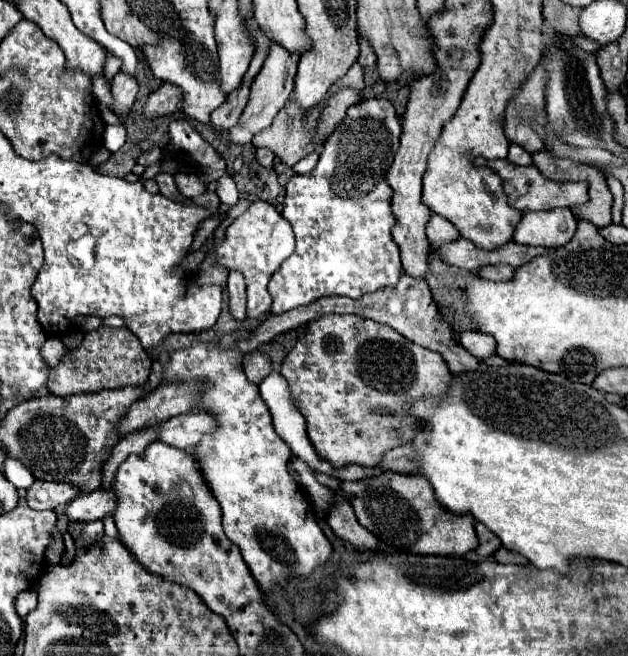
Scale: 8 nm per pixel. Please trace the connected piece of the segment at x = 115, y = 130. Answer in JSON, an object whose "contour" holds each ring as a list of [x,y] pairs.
{"contour":[[[106,125],[106,131],[104,131],[104,147],[108,151],[118,151],[126,141],[126,129],[124,125]]]}

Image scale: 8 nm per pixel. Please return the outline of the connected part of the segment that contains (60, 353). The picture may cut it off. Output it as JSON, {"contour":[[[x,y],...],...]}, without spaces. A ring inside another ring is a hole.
{"contour":[[[48,337],[44,347],[42,347],[42,357],[48,361],[50,367],[54,367],[66,353],[66,347],[62,345],[60,337]]]}

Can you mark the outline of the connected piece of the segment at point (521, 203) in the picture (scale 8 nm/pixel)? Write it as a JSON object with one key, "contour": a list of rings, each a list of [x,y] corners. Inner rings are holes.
{"contour":[[[476,157],[474,165],[490,165],[490,169],[494,173],[498,173],[504,181],[504,193],[508,195],[508,203],[512,207],[516,207],[518,211],[526,213],[526,211],[546,211],[546,209],[556,209],[556,207],[578,207],[582,203],[588,201],[588,185],[582,181],[582,183],[560,183],[560,181],[552,181],[552,179],[546,179],[542,177],[542,173],[534,167],[534,165],[528,165],[528,167],[520,167],[520,165],[514,165],[510,163],[508,159],[494,159],[494,161],[486,161],[482,157]]]}

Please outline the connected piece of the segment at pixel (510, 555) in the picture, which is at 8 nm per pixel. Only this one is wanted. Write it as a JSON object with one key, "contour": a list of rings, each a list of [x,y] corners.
{"contour":[[[500,547],[496,553],[494,553],[494,559],[498,563],[516,563],[516,565],[528,565],[528,559],[522,557],[520,553],[514,553],[514,551],[508,551],[504,547]]]}

